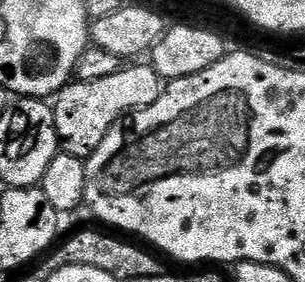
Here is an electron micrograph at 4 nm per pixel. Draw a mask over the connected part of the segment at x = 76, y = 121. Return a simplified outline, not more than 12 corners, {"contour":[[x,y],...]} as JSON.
{"contour":[[128,64],[72,80],[51,105],[60,150],[86,162],[113,123],[157,103],[163,78]]}

